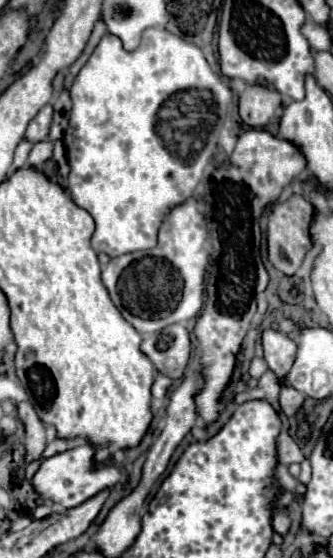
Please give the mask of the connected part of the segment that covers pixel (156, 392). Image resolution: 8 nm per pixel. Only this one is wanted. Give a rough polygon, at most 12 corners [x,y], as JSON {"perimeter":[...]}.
{"perimeter":[[157,375],[153,383],[155,399],[167,397],[173,381],[167,375]]}

